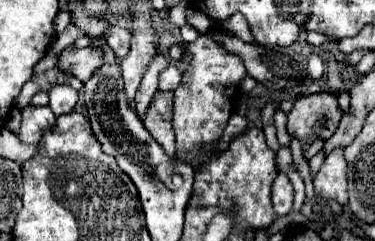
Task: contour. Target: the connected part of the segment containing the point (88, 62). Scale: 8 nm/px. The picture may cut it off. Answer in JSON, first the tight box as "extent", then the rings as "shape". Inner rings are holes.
{"extent":[60,47,100,83],"shape":[[[90,47],[84,49],[64,49],[60,55],[60,71],[70,73],[72,77],[76,77],[78,81],[86,83],[88,75],[92,75],[92,71],[96,71],[96,67],[100,65],[100,51],[92,51]]]}

